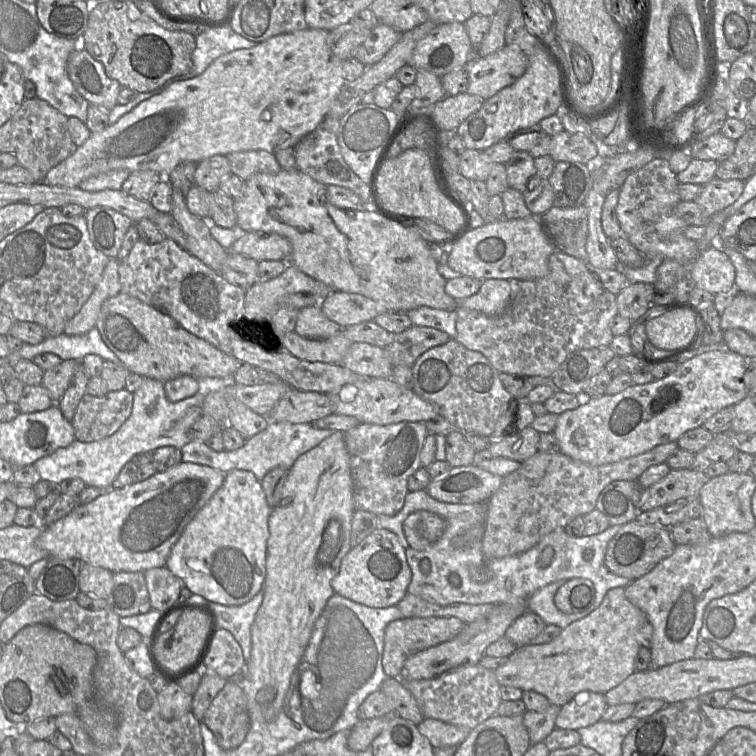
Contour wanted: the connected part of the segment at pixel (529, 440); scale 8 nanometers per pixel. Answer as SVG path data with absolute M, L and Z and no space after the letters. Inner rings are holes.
M530 426L501 440L490 440L487 448L475 453L475 461L503 457L519 463L538 452L540 434Z

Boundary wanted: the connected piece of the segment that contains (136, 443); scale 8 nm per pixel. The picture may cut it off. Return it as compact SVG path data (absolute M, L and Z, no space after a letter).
M144 378L141 386L133 393L133 407L129 418L111 436L89 443L74 440L68 447L59 448L51 455L42 457L33 463L40 474L41 479L59 484L64 480L78 478L86 486L110 489L113 481L119 475L124 465L142 452L154 451L163 446L173 446L181 449L190 442L188 430L192 424L202 415L203 395L196 393L192 397L179 402L170 402L164 392L164 383L159 380Z

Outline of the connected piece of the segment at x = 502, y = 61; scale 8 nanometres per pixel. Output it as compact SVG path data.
M505 45L501 49L482 58L471 58L465 70L468 77L466 92L483 100L494 96L503 88L513 84L526 71L528 56L517 46Z

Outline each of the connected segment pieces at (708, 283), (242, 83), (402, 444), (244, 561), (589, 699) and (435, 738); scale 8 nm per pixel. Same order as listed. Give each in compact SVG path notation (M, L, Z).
M714 247L699 253L688 267L688 277L713 296L735 289L735 269L727 255Z
M306 28L295 32L283 33L257 43L252 48L234 50L216 58L200 75L192 79L171 84L160 94L142 101L134 109L119 118L114 124L108 125L102 131L90 133L88 139L82 145L78 146L73 154L49 170L43 182L50 186L76 188L86 179L112 170L126 170L129 172L152 170L165 177L178 164L186 161L198 163L214 155L226 156L232 152L250 150L265 150L274 153L280 149L294 147L303 137L313 132L326 118L338 92L346 83L343 77L343 61L334 56L327 45L328 32L320 28Z
M423 422L389 425L359 423L343 433L349 456L354 510L375 515L396 515L403 507L408 478L418 470L420 452L428 431Z
M234 469L225 473L224 481L220 488L213 494L210 500L198 511L191 522L186 526L182 535L172 547L170 555L166 562L166 567L178 578L181 578L185 586L195 595L201 596L207 601L214 602L225 606L239 606L250 601L263 587L265 579L265 559L266 546L269 537L268 519L271 512L267 504L264 491L260 482L250 471Z
M582 691L559 707L555 727L578 730L601 720L607 707L604 694Z
M424 718L417 728L429 740L433 748L457 747L471 730L433 718Z

